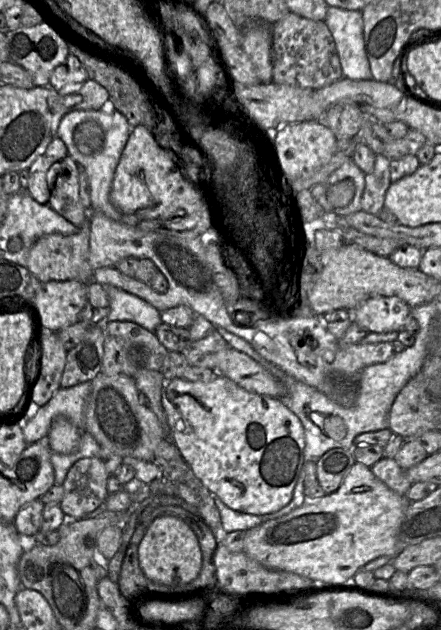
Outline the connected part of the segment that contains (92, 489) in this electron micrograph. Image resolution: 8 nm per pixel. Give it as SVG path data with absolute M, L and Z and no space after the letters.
M99 457L82 458L73 464L62 484L64 496L59 504L67 521L82 519L105 502L109 477L105 464Z

